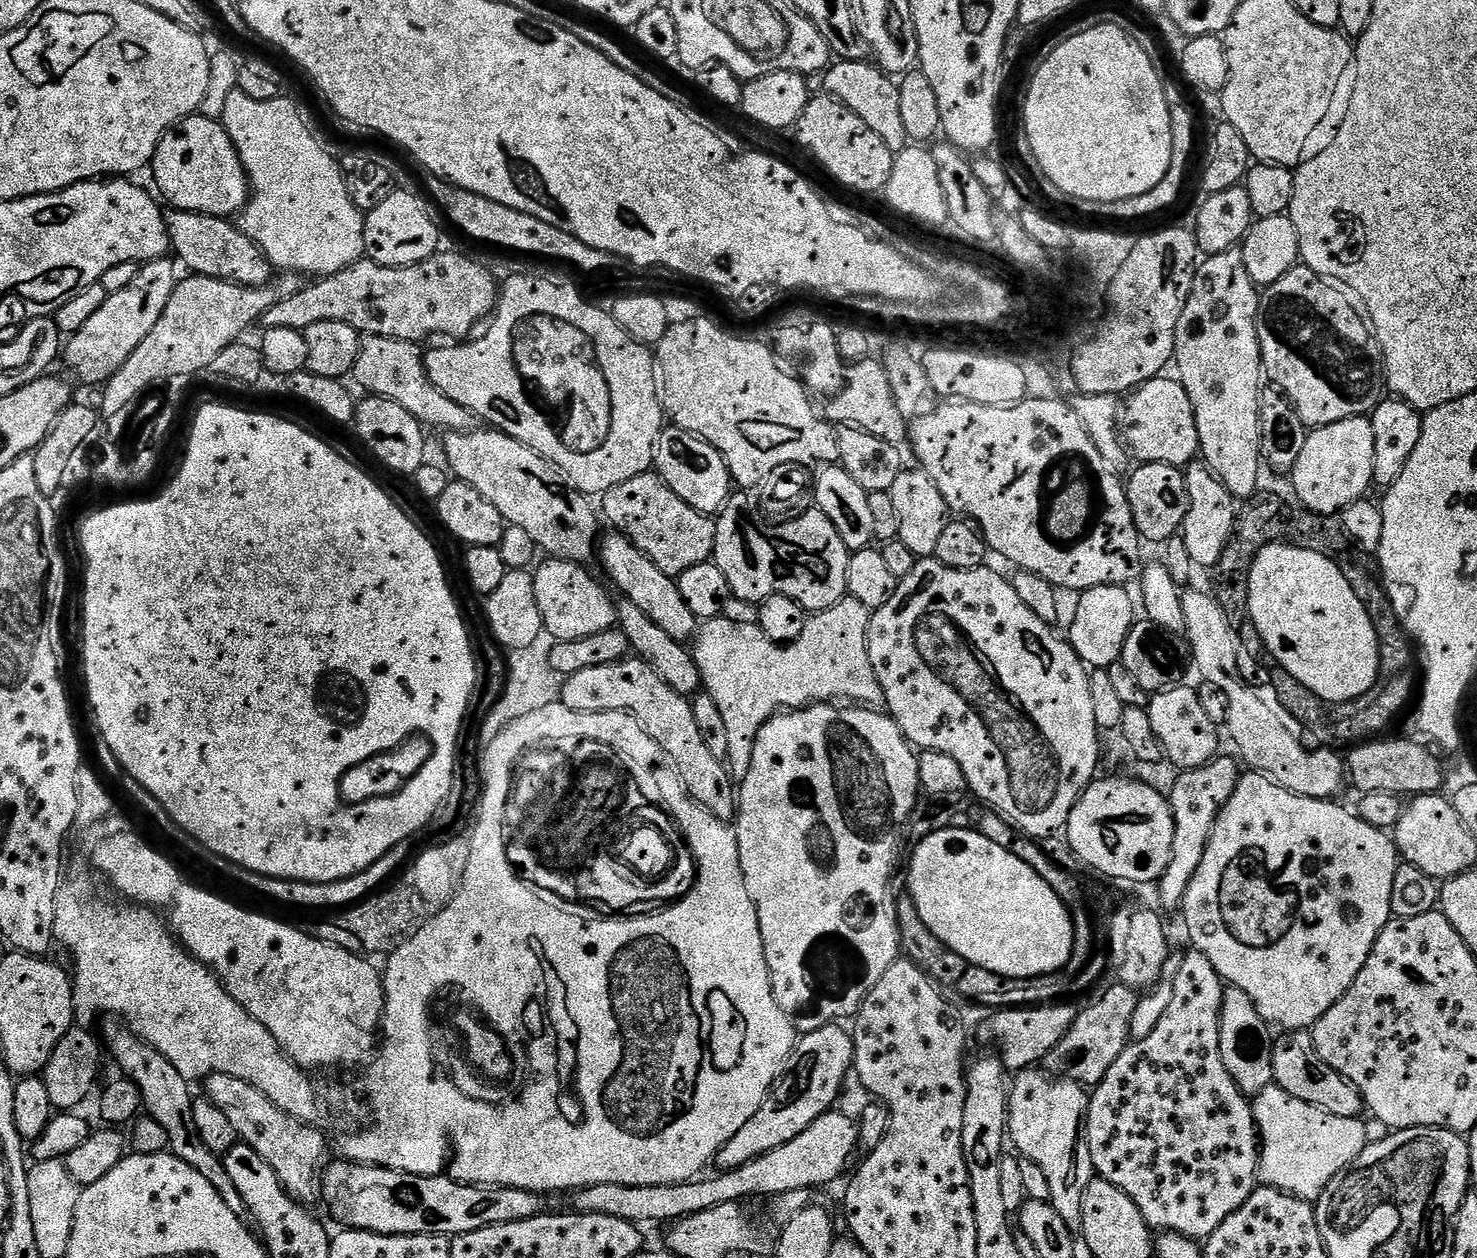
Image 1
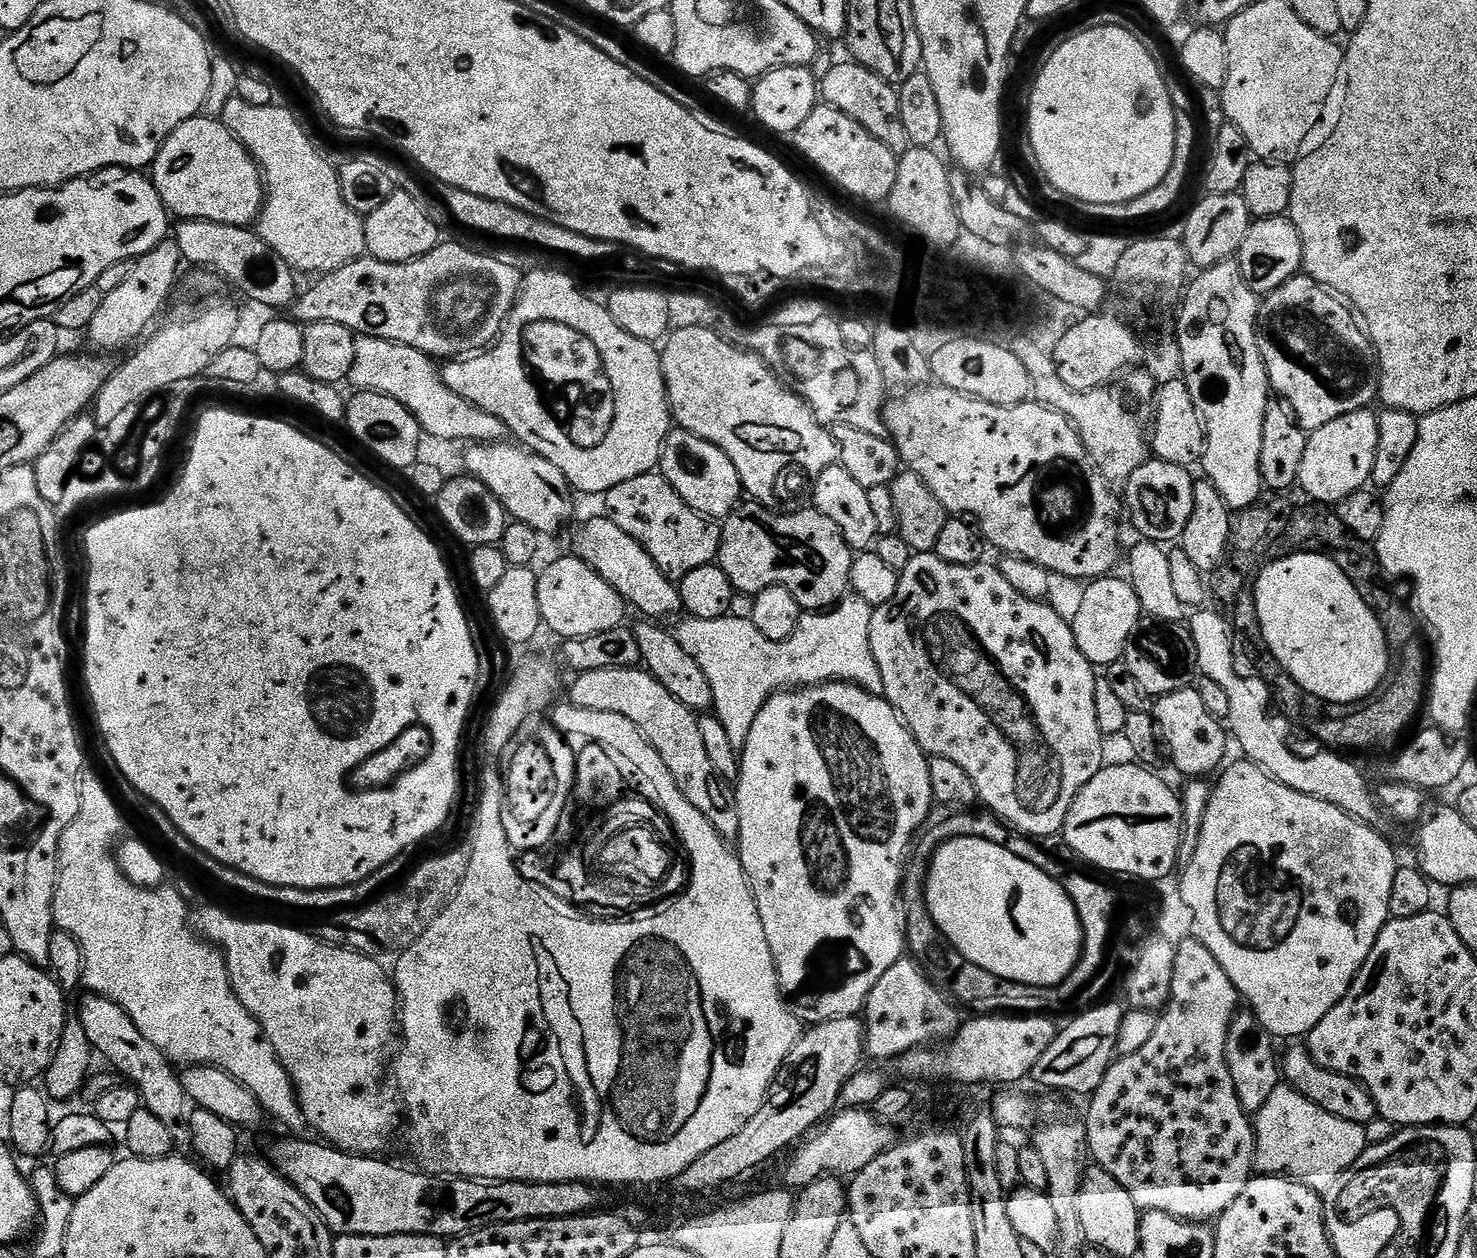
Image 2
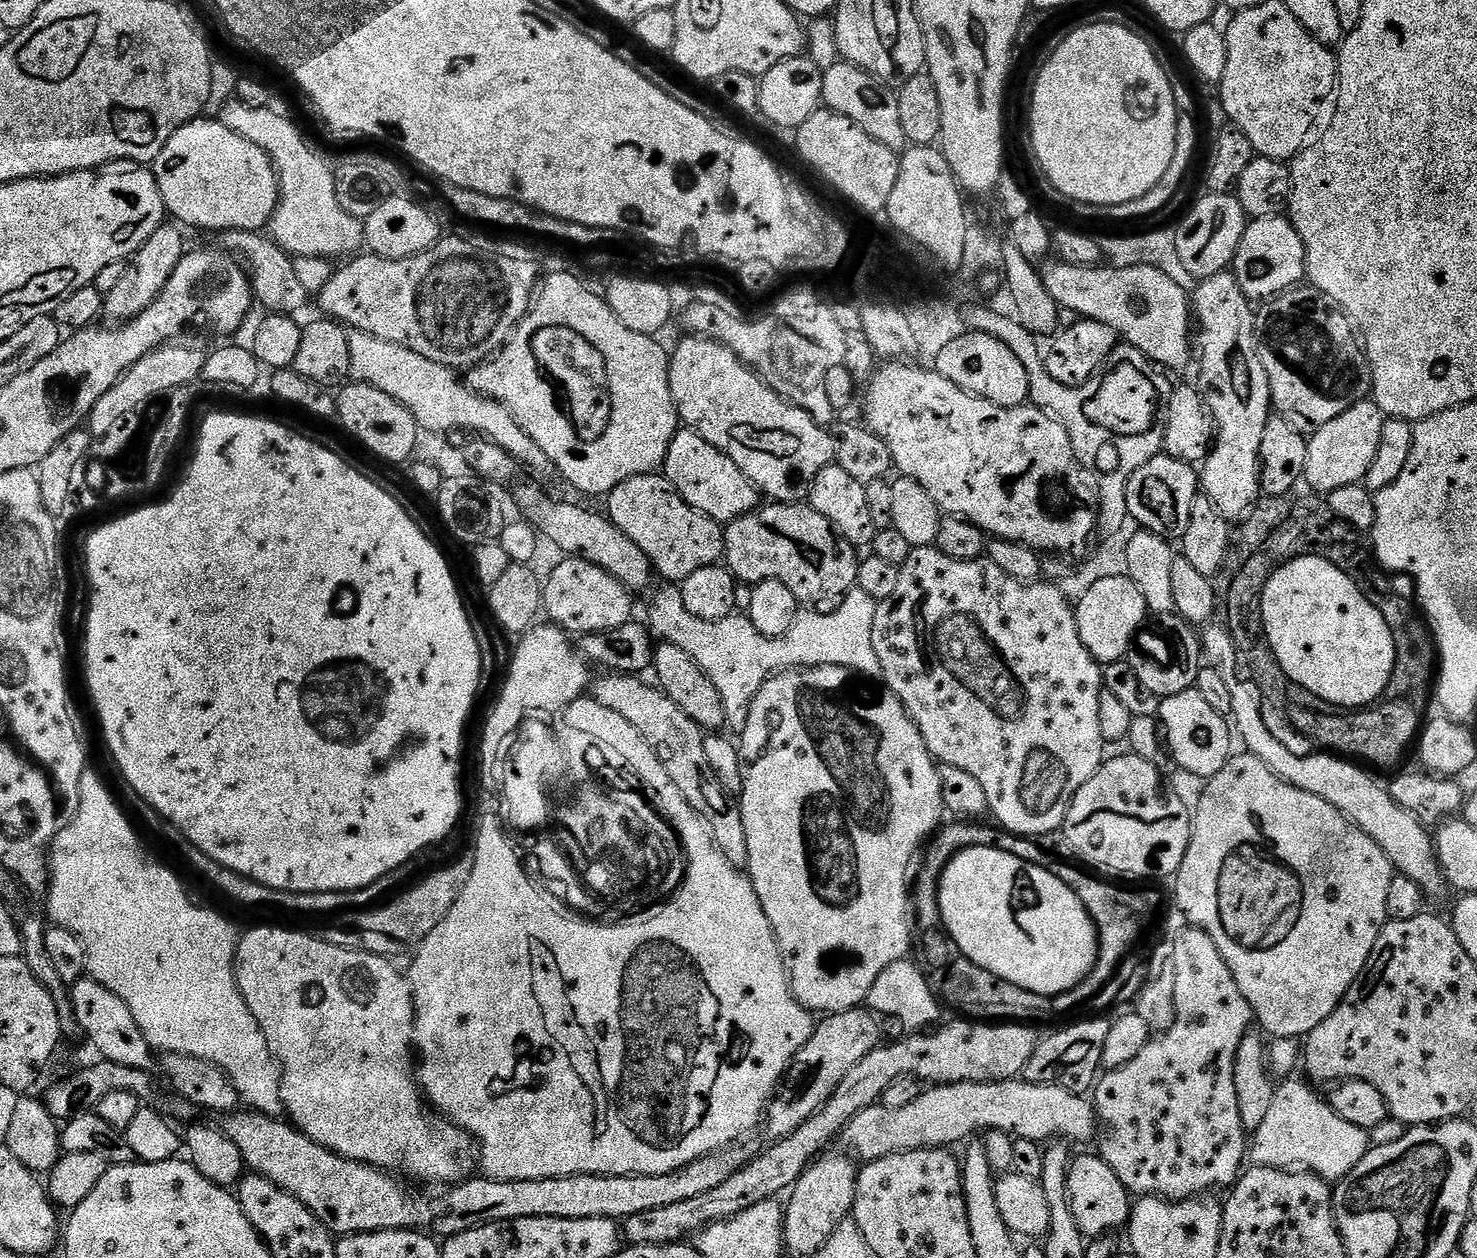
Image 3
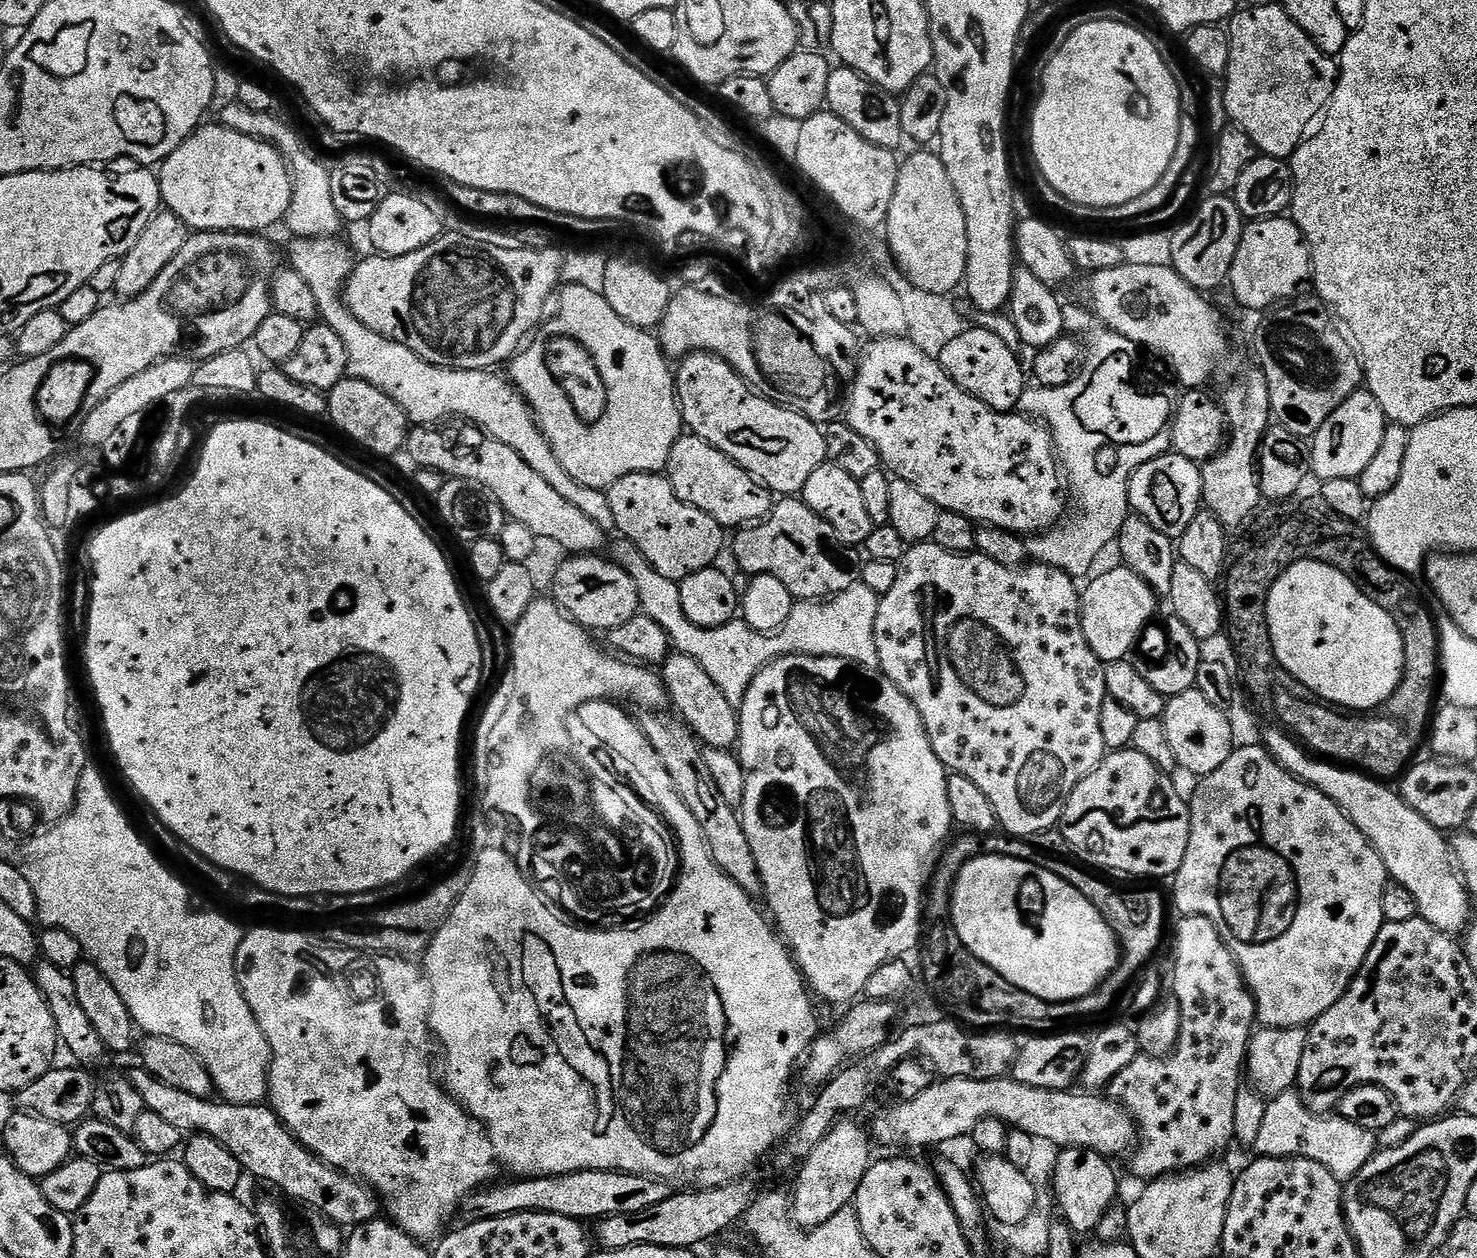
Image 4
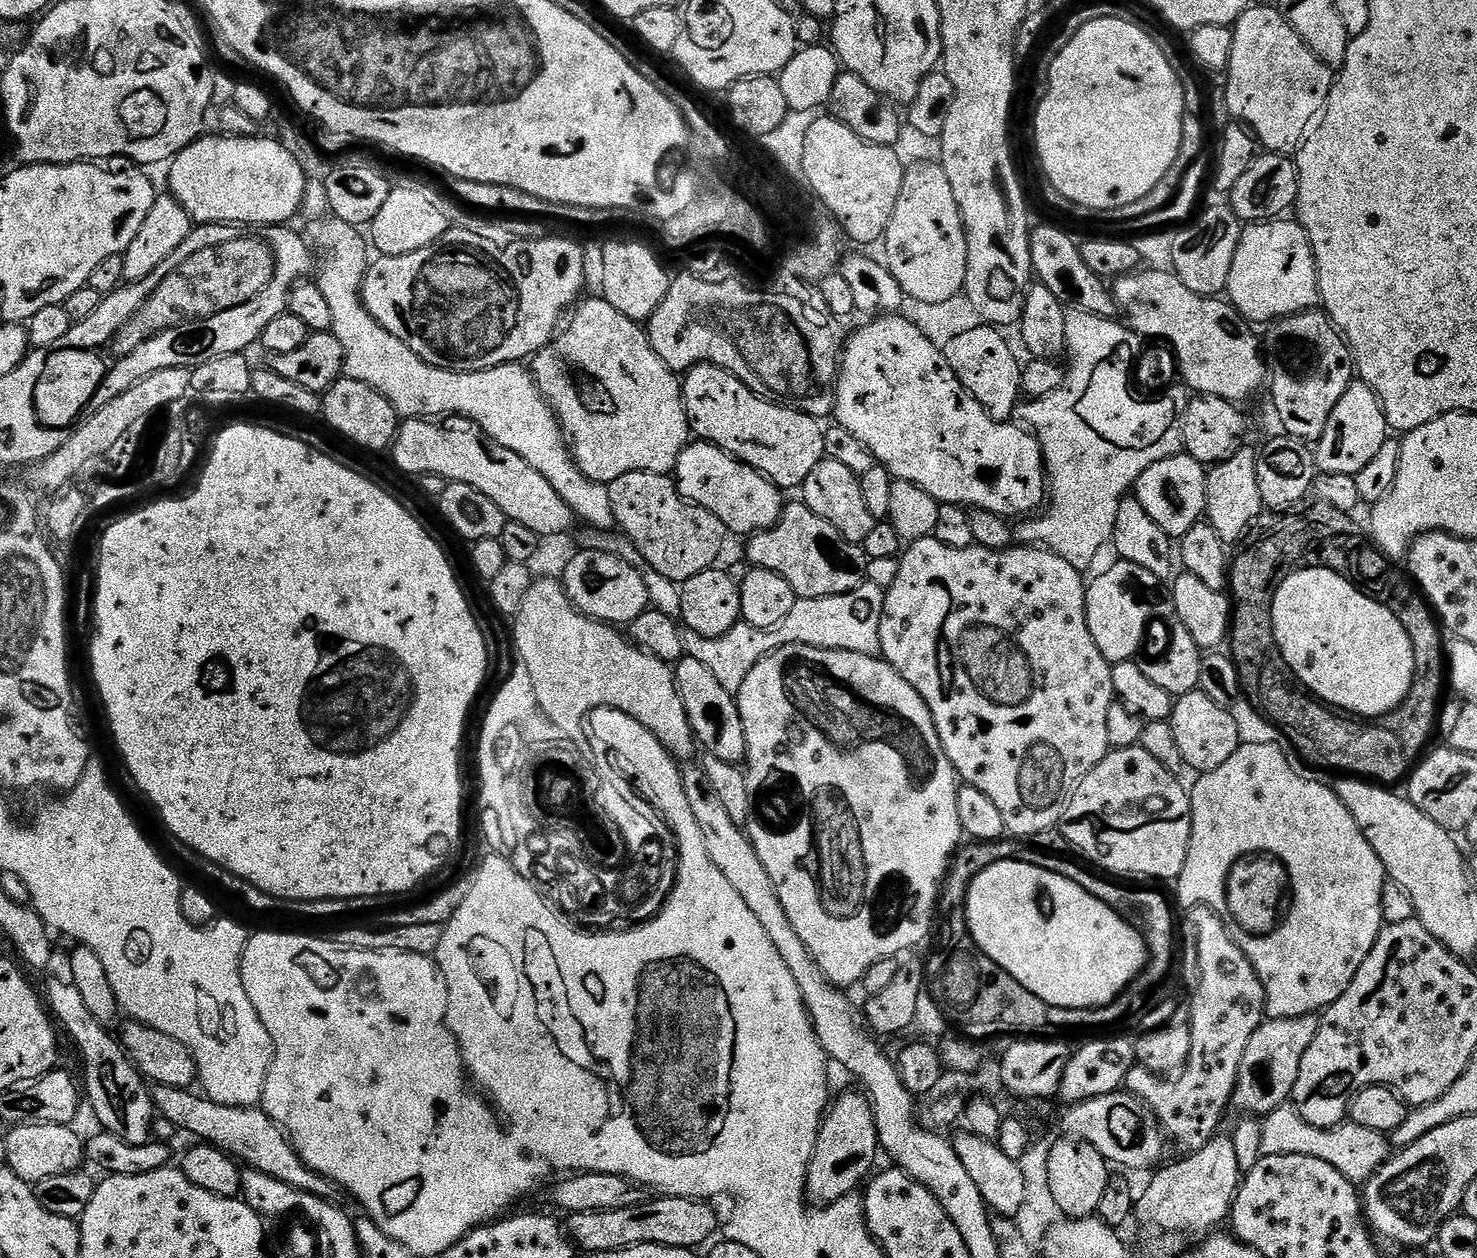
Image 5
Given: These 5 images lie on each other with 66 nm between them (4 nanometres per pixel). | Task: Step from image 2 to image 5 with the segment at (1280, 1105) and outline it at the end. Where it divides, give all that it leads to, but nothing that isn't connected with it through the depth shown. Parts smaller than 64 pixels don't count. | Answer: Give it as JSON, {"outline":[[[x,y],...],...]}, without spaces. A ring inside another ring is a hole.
{"outline":[[[1292,1106],[1275,1108],[1263,1117],[1262,1123],[1264,1129],[1260,1150],[1263,1155],[1306,1154],[1310,1158],[1322,1158],[1322,1162],[1330,1162],[1338,1174],[1353,1182],[1369,1180],[1390,1155],[1390,1140],[1385,1133],[1365,1130],[1351,1122],[1339,1124],[1336,1128],[1310,1126],[1310,1122],[1303,1120]]]}

